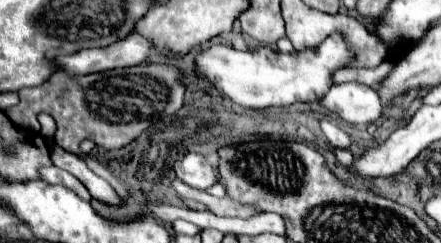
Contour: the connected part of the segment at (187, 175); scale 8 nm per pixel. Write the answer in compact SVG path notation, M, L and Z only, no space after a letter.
M189 152L183 156L183 160L177 160L173 166L179 180L189 184L191 188L207 190L217 184L217 172L215 168L205 160L205 156Z

